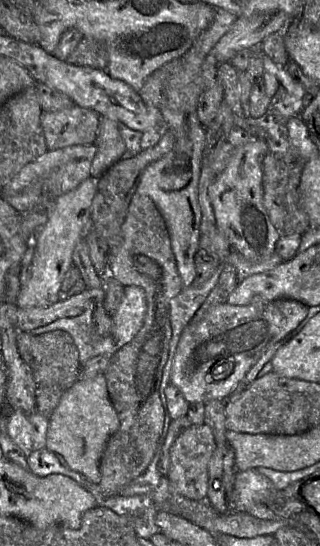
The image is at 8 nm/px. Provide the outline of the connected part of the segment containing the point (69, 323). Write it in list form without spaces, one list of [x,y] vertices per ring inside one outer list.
[[[90,305],[83,313],[76,317],[57,319],[47,325],[33,329],[30,333],[33,336],[39,336],[52,331],[64,331],[68,333],[79,351],[81,369],[82,364],[94,356],[94,343],[96,337],[91,334],[91,322],[94,309],[94,305]]]

